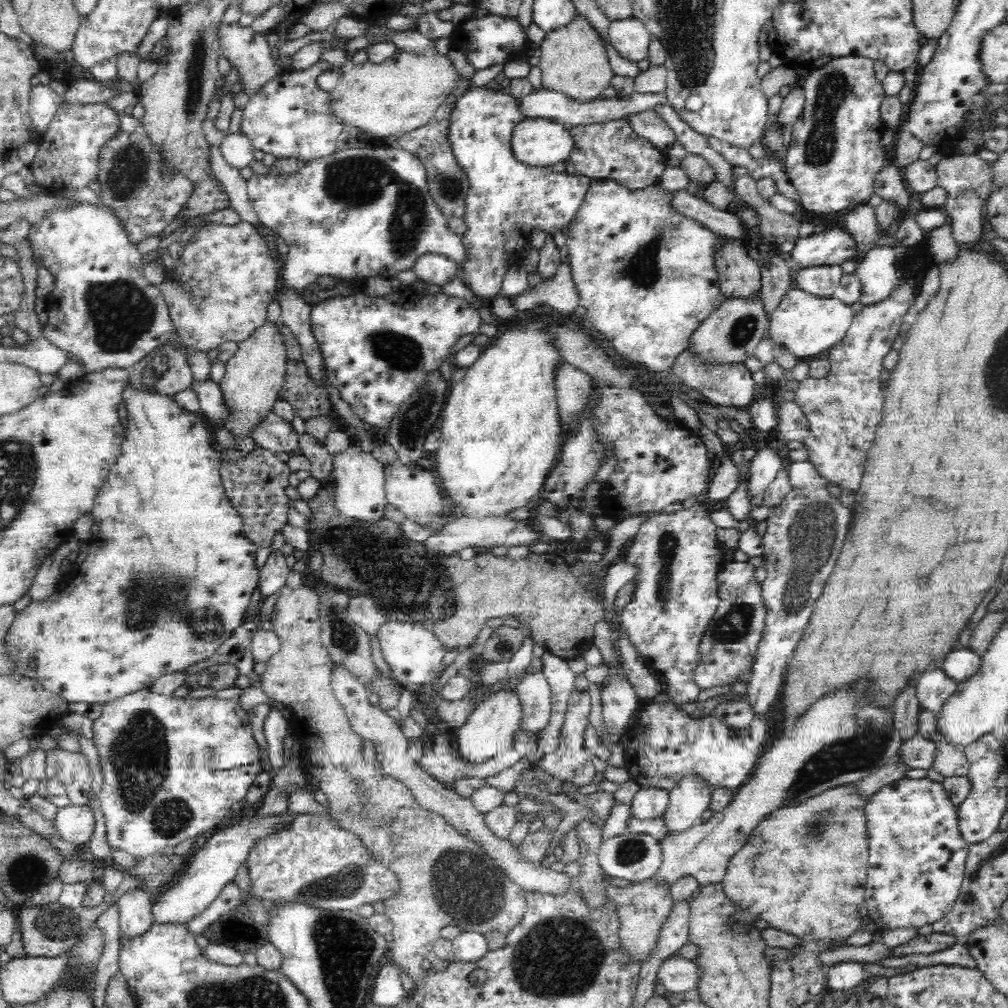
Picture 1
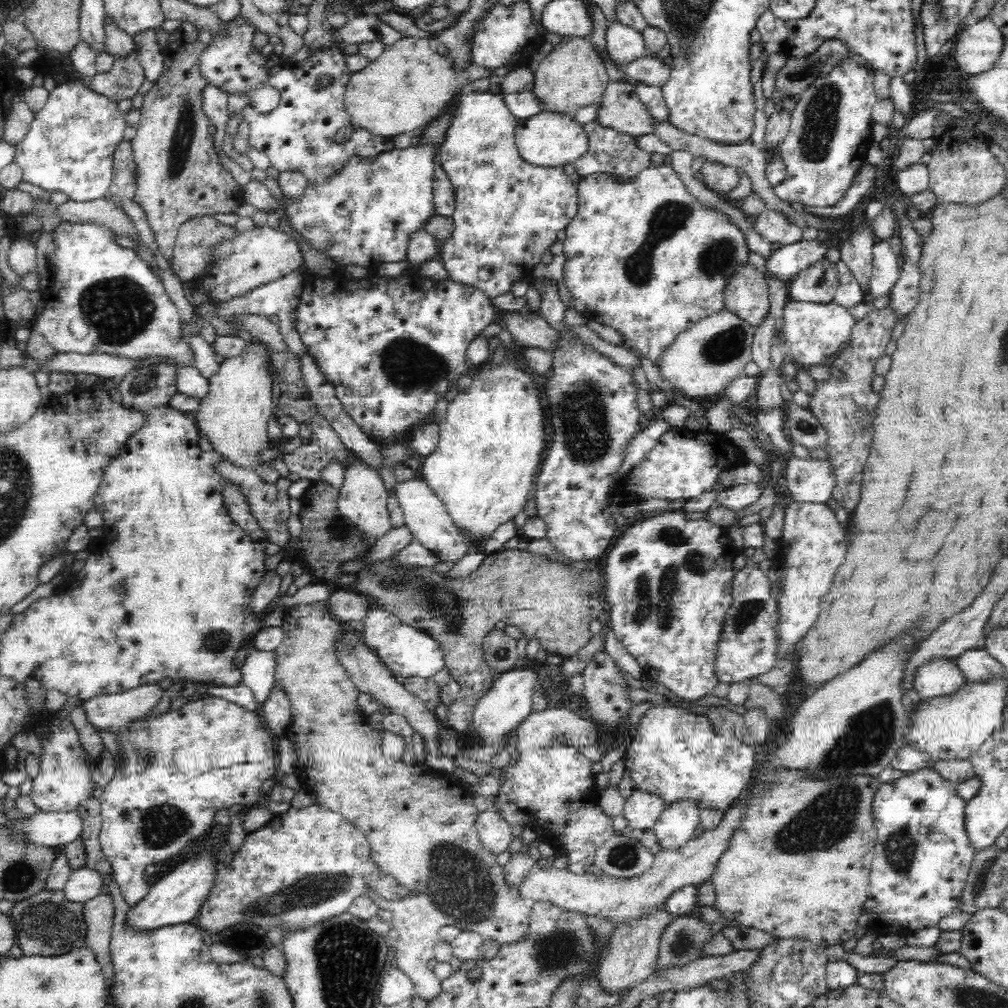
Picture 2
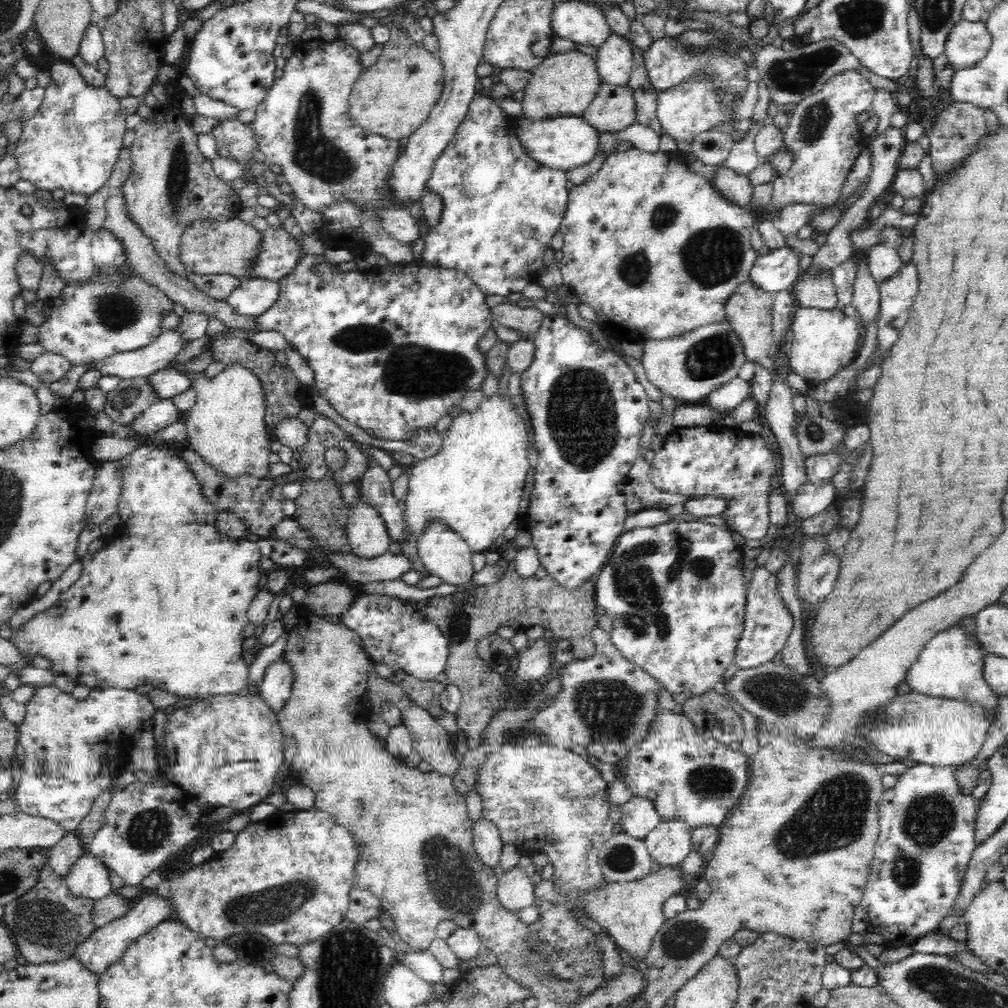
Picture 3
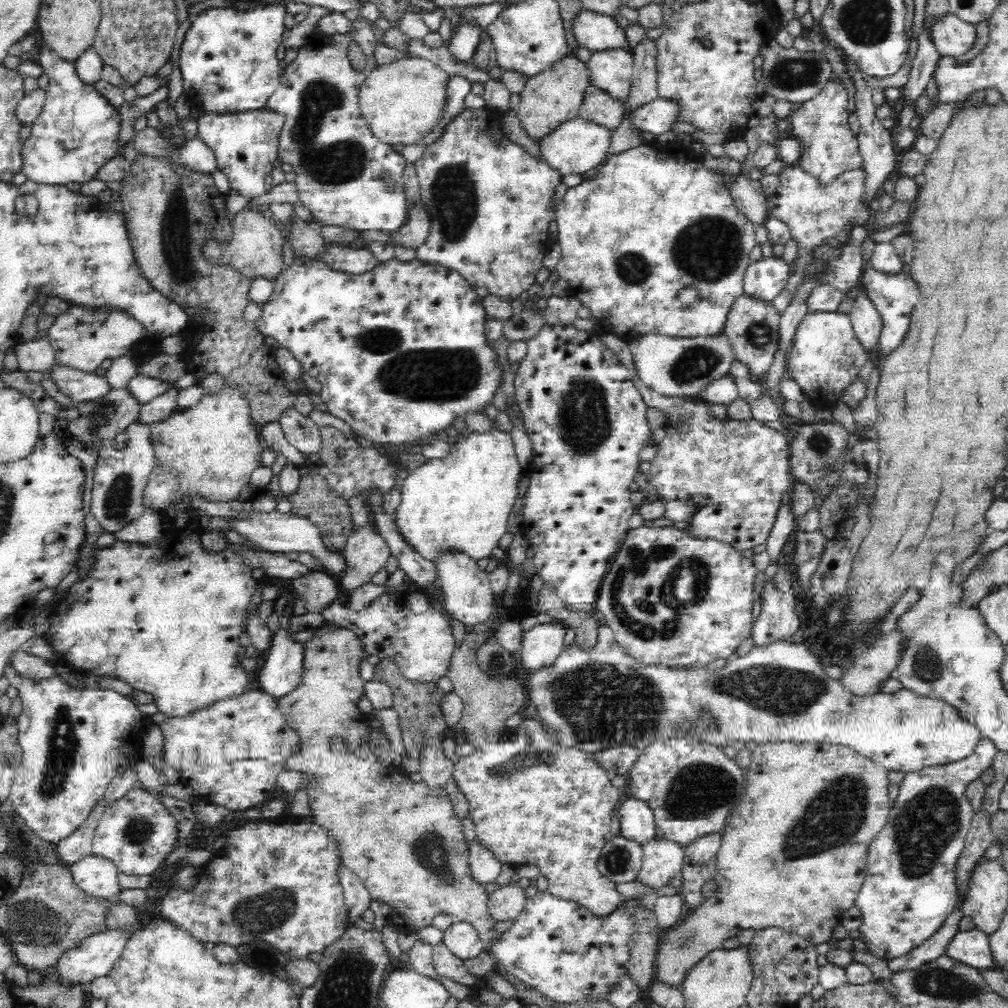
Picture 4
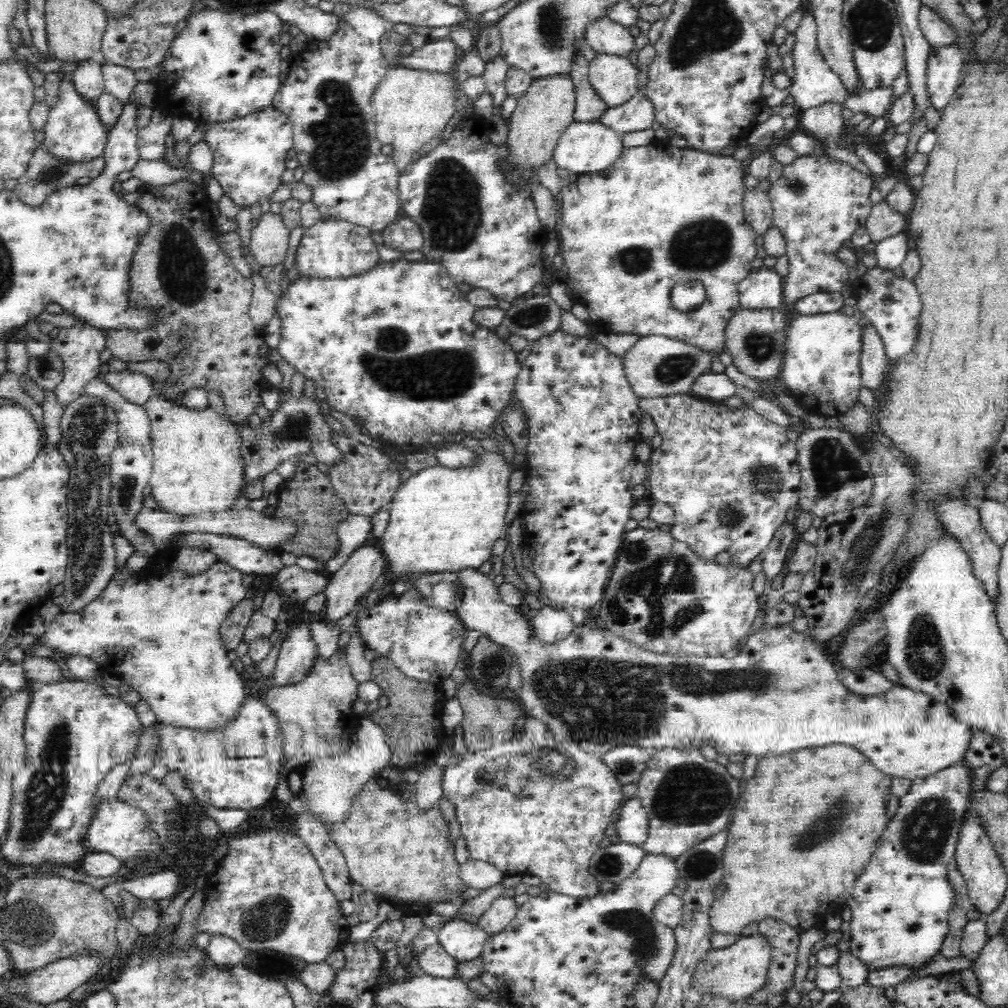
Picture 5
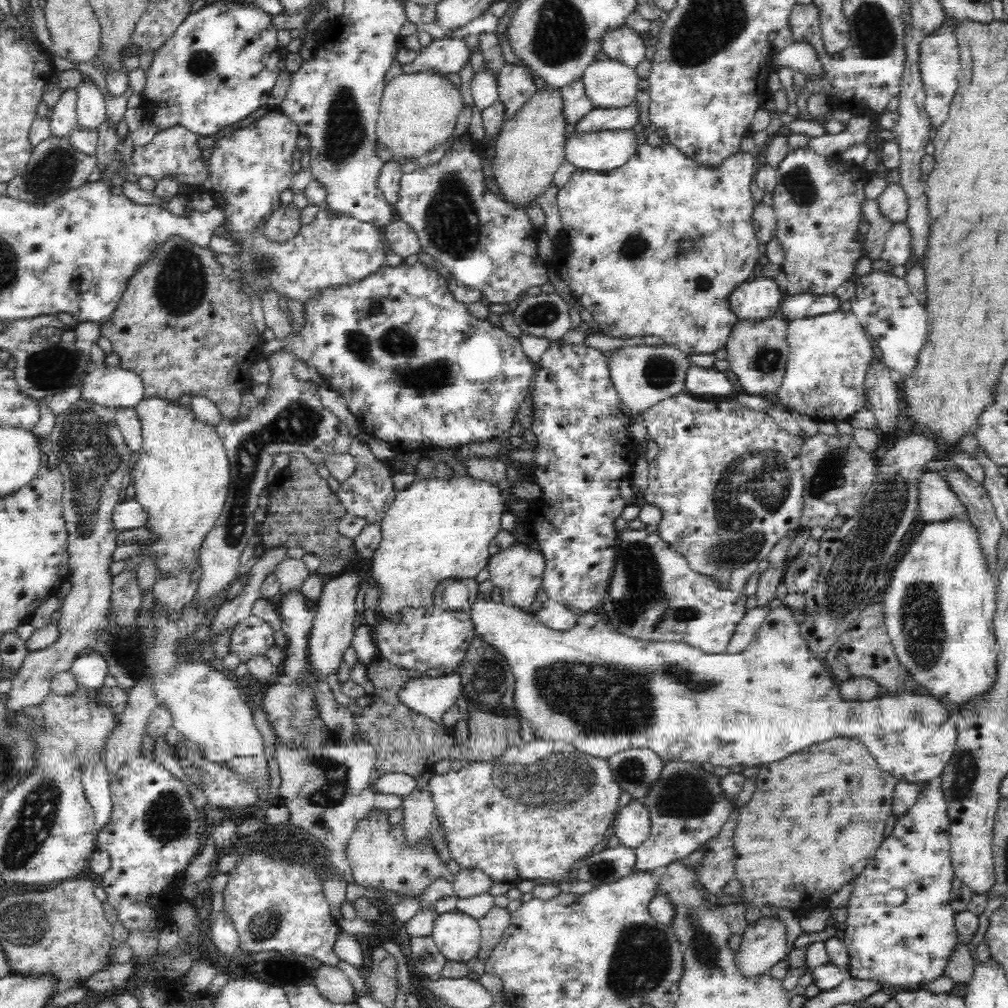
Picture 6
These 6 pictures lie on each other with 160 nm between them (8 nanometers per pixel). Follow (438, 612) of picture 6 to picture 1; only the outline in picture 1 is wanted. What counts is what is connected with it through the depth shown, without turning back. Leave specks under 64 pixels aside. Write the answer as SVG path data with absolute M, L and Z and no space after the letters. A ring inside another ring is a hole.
M388 619L379 626L375 635L380 643L383 658L388 664L397 685L406 687L417 684L420 686L434 682L442 675L444 647L436 635L432 634L431 630L426 630L420 623L398 622Z

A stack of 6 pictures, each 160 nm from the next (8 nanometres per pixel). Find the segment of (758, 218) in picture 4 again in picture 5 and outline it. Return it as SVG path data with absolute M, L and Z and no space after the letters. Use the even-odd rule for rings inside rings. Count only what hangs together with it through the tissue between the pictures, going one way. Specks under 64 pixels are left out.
M758 188L745 191L743 213L746 222L752 227L756 236L763 236L773 225L772 204L767 192Z

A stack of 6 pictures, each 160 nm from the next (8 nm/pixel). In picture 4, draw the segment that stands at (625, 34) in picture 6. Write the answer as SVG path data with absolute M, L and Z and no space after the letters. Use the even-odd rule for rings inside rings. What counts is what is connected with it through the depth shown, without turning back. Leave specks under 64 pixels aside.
M582 9L573 19L572 26L579 46L587 48L592 53L620 50L627 46L625 29L611 16Z

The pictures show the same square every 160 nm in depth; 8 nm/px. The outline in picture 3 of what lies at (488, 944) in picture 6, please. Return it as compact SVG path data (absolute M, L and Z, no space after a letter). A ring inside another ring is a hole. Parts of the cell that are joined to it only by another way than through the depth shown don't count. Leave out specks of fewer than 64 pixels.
M514 867L504 873L497 882L497 900L505 910L518 913L524 908L534 905L535 886L523 869Z

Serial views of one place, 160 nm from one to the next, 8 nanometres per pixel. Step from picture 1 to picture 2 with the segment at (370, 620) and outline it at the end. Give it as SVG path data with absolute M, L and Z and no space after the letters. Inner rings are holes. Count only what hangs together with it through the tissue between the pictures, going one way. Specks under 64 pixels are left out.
M346 588L327 592L328 599L324 601L326 611L340 622L346 624L350 620L362 620L368 611L368 602L363 595Z

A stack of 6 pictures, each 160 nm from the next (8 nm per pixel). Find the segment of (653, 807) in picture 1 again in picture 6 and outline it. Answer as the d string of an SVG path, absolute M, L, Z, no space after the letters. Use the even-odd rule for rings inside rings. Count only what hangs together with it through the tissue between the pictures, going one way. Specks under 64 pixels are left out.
M631 799L617 812L611 833L615 834L626 848L635 849L640 846L651 835L648 807L638 800Z

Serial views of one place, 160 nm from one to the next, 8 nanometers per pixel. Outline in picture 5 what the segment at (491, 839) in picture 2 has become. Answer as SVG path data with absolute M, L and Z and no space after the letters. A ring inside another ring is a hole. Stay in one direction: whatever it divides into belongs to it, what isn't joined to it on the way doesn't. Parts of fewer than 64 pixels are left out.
M483 860L466 861L461 865L459 876L466 887L482 892L497 886L505 877L494 865Z

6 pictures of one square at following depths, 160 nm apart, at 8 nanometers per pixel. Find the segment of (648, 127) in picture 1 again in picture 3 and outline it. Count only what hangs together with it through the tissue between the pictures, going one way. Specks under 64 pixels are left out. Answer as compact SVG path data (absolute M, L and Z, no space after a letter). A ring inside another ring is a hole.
M601 83L582 117L598 131L614 134L628 128L636 118L632 89Z

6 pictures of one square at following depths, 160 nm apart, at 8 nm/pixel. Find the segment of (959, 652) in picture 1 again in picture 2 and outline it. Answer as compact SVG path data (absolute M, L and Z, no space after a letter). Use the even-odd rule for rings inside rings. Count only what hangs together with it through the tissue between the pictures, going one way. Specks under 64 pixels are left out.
M982 647L967 650L957 657L957 663L969 683L988 682L1006 676L1004 665Z

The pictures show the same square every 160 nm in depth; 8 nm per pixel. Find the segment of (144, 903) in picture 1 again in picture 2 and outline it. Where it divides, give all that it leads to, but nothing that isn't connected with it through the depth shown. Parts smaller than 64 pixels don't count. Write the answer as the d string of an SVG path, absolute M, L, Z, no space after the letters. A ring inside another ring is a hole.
M215 696L198 698L194 702L189 701L178 710L168 710L161 715L145 715L143 719L130 723L124 730L118 731L118 740L120 740L122 750L124 750L124 762L122 762L124 768L122 768L120 772L115 772L116 776L112 778L110 784L107 784L98 792L97 797L101 806L102 817L99 841L102 852L112 865L112 876L120 887L120 891L127 904L127 909L131 909L137 903L140 903L140 900L144 899L144 896L148 894L152 886L152 881L149 880L145 874L148 864L154 865L172 858L180 852L192 838L202 836L202 834L210 828L210 824L214 824L214 814L216 814L217 810L229 808L233 804L240 804L244 808L251 808L251 805L265 793L262 790L264 781L268 780L268 778L278 778L280 774L278 772L278 763L276 762L275 742L266 731L262 723L262 718L254 712L246 710L243 706L234 704L229 700L224 700L224 698L216 698Z

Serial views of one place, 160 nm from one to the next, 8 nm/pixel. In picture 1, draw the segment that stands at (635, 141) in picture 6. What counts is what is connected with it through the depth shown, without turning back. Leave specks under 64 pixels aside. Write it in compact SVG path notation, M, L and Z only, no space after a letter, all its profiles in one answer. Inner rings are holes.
M547 118L523 119L512 136L516 160L529 167L551 167L568 160L574 144L567 126Z

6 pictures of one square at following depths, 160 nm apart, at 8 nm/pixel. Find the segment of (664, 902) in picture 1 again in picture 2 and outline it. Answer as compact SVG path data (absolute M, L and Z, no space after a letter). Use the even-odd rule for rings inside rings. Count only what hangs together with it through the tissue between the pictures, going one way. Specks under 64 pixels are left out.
M663 905L658 912L650 914L648 918L642 918L638 922L632 922L630 926L617 926L613 932L610 946L606 948L608 954L602 956L596 973L598 974L599 985L604 991L620 992L630 990L634 985L644 982L656 968L658 959L659 943L662 928L670 924L672 918L665 912Z

